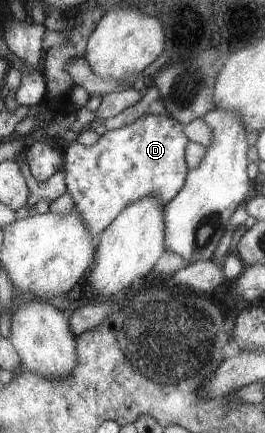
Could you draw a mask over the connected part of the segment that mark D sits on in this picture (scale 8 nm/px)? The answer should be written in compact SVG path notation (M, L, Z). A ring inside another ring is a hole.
M147 114L128 126L106 132L93 146L70 143L65 153L68 191L74 195L77 209L89 221L93 233L100 238L105 229L132 203L146 196L158 196L166 203L172 202L187 185L191 168L187 156L188 145L192 140L185 133L185 125L178 119L165 114Z

